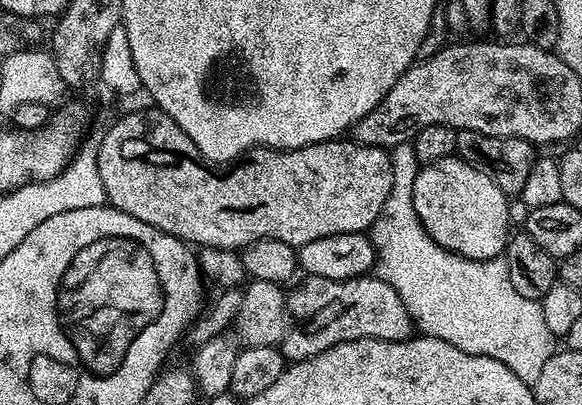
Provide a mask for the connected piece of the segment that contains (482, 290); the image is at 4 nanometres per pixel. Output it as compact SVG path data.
M410 143L395 146L391 150L394 183L390 187L390 195L378 215L376 224L370 230L370 236L376 248L375 276L380 277L394 291L402 303L406 303L406 311L410 311L413 326L421 334L437 337L458 351L466 351L470 355L486 355L490 359L498 359L498 363L506 363L518 379L534 383L541 373L546 359L554 352L554 338L550 327L546 327L546 319L542 316L540 302L526 299L510 283L510 267L506 267L503 256L491 257L485 261L466 259L462 255L443 249L422 227L418 215L412 206L412 178L414 176L414 147Z

